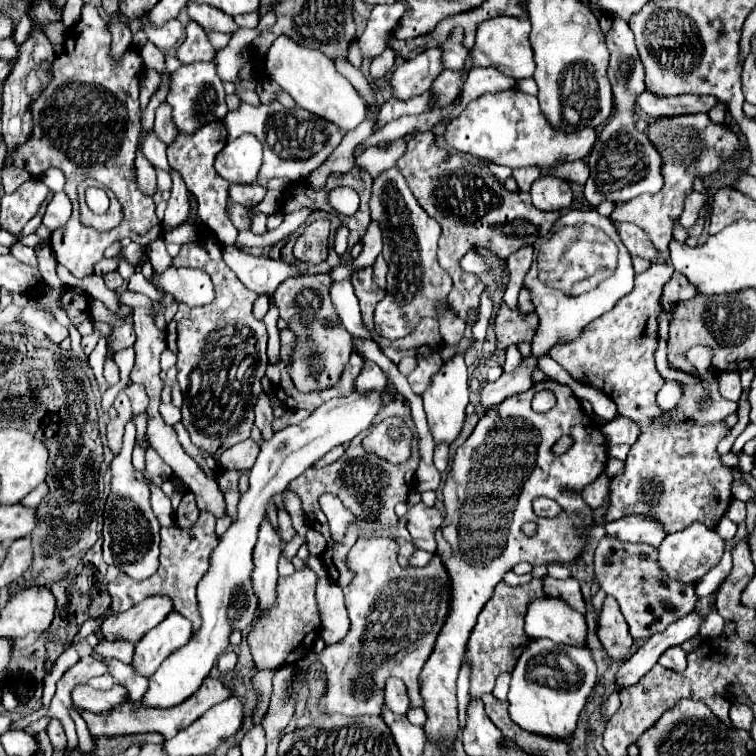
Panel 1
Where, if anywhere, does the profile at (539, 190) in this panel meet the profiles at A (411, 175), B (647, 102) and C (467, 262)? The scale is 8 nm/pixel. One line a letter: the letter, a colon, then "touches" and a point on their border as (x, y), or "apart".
A: touches (541, 209)
B: apart
C: apart

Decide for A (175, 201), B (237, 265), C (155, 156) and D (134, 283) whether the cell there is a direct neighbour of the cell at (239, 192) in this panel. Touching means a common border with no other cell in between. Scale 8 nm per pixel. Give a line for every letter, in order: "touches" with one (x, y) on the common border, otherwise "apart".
A: apart
B: apart
C: apart
D: apart

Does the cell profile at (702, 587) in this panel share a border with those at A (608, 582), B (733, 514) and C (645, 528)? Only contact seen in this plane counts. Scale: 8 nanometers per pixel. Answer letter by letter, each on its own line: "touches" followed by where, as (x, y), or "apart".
A: touches (695, 592)
B: apart
C: apart

